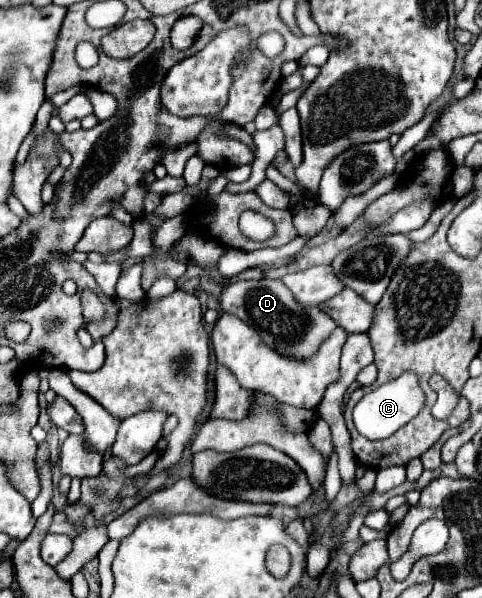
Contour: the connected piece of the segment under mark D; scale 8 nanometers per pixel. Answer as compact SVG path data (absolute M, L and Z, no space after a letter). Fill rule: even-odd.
M264 277L260 281L228 283L222 287L222 295L218 301L224 313L236 315L238 319L254 327L262 335L266 345L292 357L310 357L318 349L320 341L324 341L324 337L328 337L328 333L336 329L336 323L318 307L304 309L302 305L296 305L292 293L288 293L280 279Z

